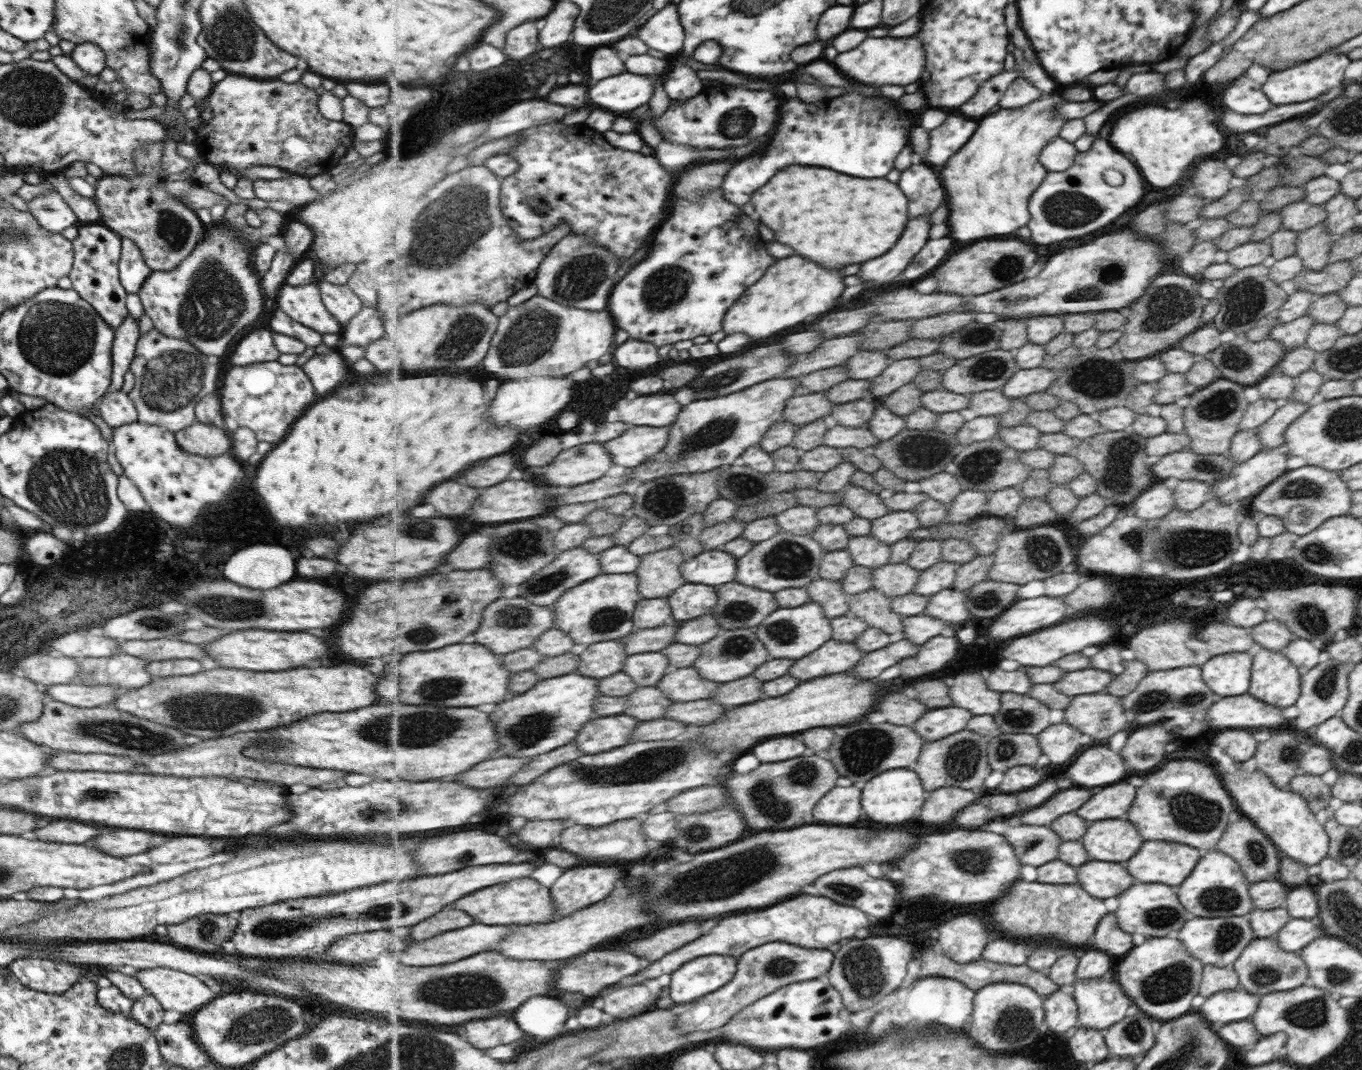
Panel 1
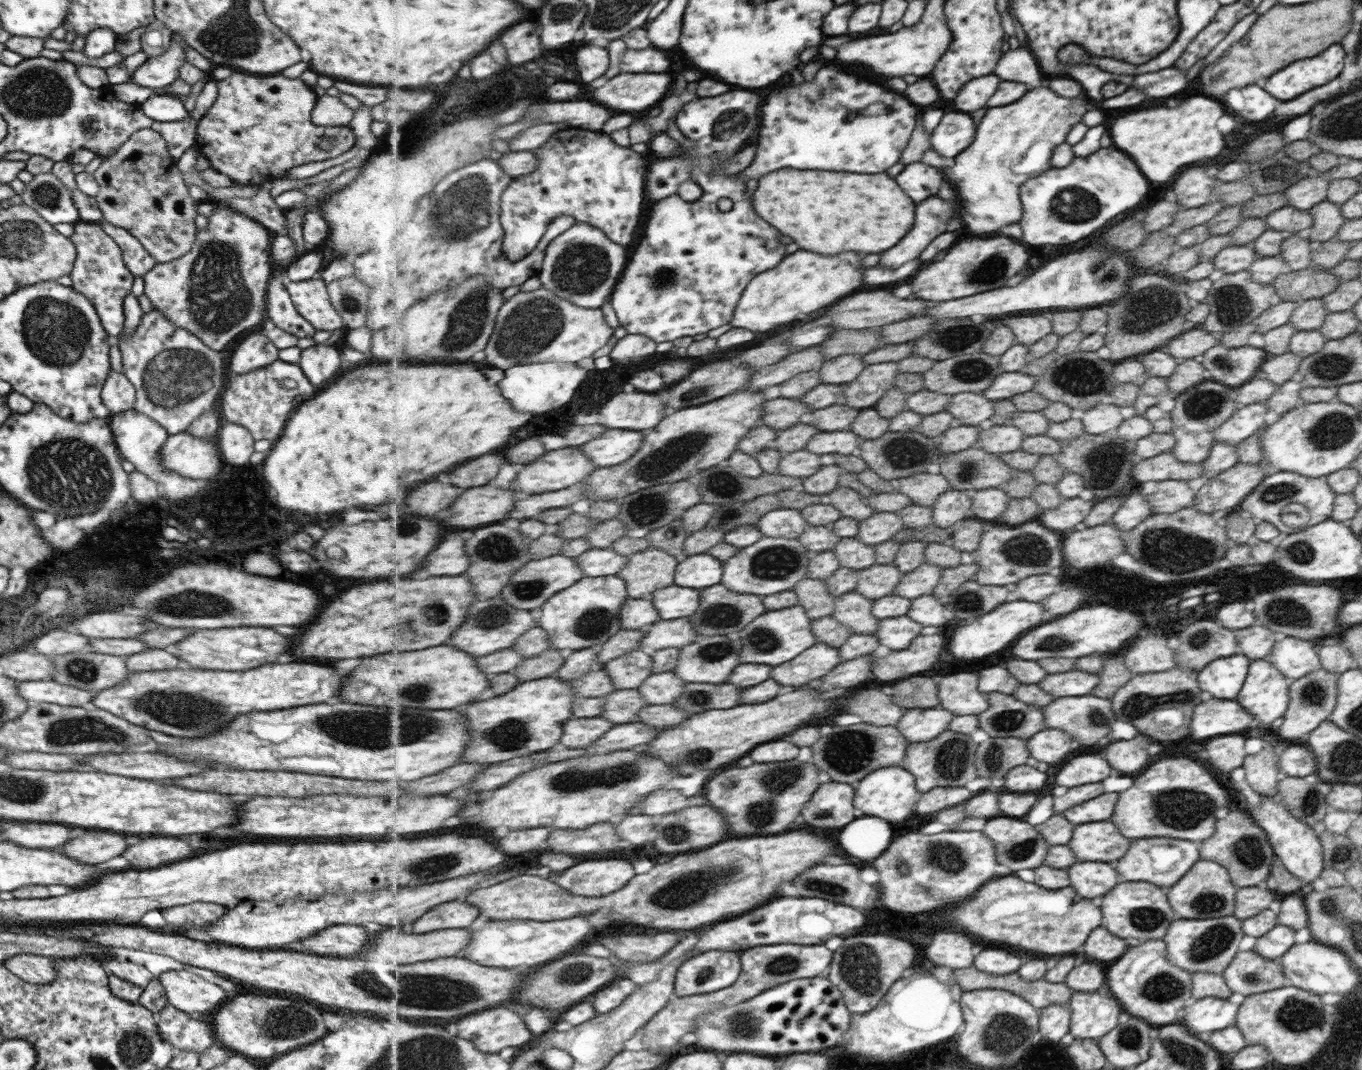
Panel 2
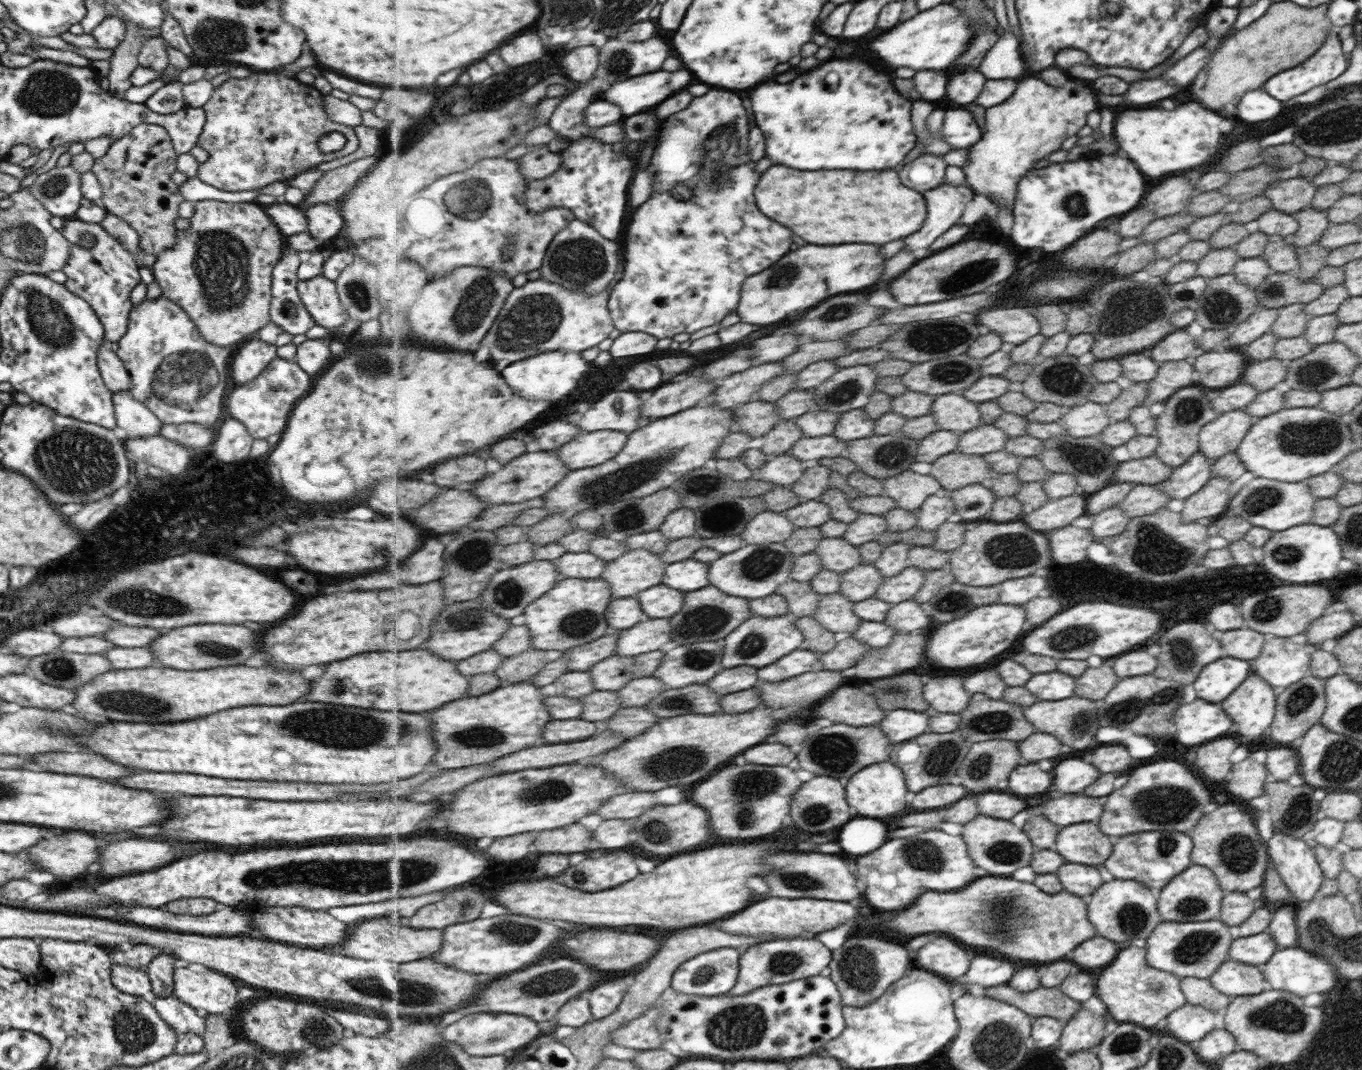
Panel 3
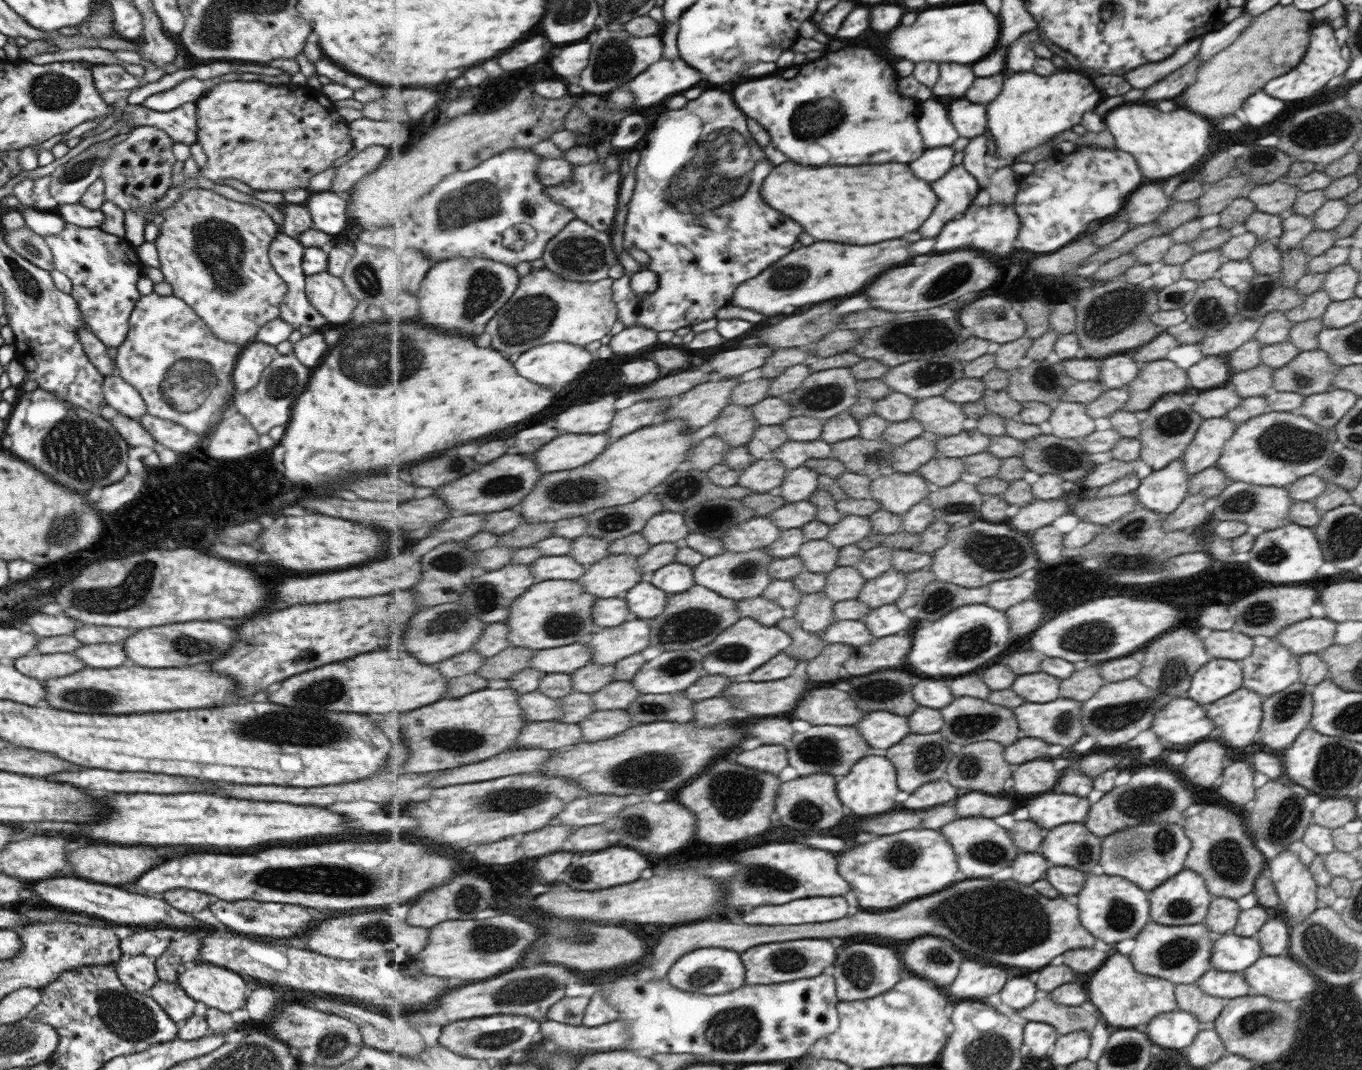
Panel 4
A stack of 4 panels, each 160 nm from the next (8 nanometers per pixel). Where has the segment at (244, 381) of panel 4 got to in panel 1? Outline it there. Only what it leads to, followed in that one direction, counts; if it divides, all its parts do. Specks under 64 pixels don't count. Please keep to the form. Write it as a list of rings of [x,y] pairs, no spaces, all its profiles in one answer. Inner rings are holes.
[[[258,329],[241,338],[229,356],[229,364],[245,366],[276,361],[280,352],[274,347],[272,333],[272,331]]]

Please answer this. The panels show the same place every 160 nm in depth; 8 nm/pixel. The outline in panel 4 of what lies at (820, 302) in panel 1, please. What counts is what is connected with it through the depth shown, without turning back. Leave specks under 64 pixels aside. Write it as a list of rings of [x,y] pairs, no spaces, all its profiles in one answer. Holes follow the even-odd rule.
[[[899,238],[899,240],[891,240],[891,242],[883,242],[883,244],[875,244],[875,246],[853,246],[853,244],[839,244],[839,242],[815,242],[813,246],[805,246],[801,250],[795,250],[785,258],[776,262],[769,269],[764,270],[758,277],[745,281],[736,290],[733,298],[733,304],[757,310],[761,314],[767,316],[779,316],[779,314],[793,314],[793,306],[795,308],[803,308],[803,306],[813,306],[831,298],[839,298],[839,296],[847,296],[847,294],[855,294],[861,288],[865,289],[867,284],[871,284],[881,272],[905,262],[907,258],[911,258],[911,242]]]

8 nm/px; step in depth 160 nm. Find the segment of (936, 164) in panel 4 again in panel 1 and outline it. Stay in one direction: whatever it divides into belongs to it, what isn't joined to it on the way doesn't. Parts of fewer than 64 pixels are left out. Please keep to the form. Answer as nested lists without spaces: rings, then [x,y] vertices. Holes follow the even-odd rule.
[[[926,162],[913,165],[913,168],[909,167],[902,172],[899,186],[903,186],[903,192],[907,194],[907,198],[911,198],[911,218],[935,212],[945,200],[946,188],[937,174],[939,170],[935,172],[933,166],[929,168]]]

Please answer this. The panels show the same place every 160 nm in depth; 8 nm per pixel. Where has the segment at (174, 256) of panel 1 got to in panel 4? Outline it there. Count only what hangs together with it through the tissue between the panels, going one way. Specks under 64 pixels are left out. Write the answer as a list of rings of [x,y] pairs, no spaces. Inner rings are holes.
[[[153,126],[135,127],[127,138],[113,145],[111,154],[104,159],[100,168],[104,198],[125,213],[138,209],[141,205],[151,205],[163,198],[170,185],[171,165],[175,162],[171,153],[172,143],[168,134]]]

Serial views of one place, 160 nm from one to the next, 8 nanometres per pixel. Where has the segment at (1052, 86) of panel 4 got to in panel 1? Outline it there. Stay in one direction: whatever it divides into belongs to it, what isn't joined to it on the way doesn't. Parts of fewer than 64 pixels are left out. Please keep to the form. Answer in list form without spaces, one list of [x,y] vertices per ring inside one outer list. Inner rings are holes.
[[[1053,93],[1031,102],[1029,106],[1001,109],[991,116],[987,115],[979,122],[979,130],[976,130],[971,140],[941,168],[943,170],[941,178],[951,202],[951,230],[955,240],[959,236],[961,244],[973,244],[971,240],[993,238],[983,234],[1005,236],[1013,234],[1021,226],[1030,224],[1032,217],[1029,214],[1030,198],[1048,173],[1041,159],[1043,149],[1058,136],[1064,123],[1064,120],[1058,116],[1058,107],[1062,100],[1059,94]]]

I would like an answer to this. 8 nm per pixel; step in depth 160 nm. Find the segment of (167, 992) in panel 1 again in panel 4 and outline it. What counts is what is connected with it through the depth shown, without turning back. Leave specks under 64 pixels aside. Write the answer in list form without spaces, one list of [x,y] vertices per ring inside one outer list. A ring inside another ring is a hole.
[[[209,963],[187,965],[180,969],[176,978],[179,988],[189,999],[224,1013],[244,1006],[249,992],[236,972]]]

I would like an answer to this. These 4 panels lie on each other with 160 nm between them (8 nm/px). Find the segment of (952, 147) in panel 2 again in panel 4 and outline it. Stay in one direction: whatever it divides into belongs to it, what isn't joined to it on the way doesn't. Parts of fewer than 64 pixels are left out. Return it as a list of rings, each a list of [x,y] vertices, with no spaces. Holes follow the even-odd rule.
[[[957,100],[949,108],[951,122],[963,138],[977,138],[986,134],[988,128],[988,107],[983,104],[969,102],[969,100]]]

